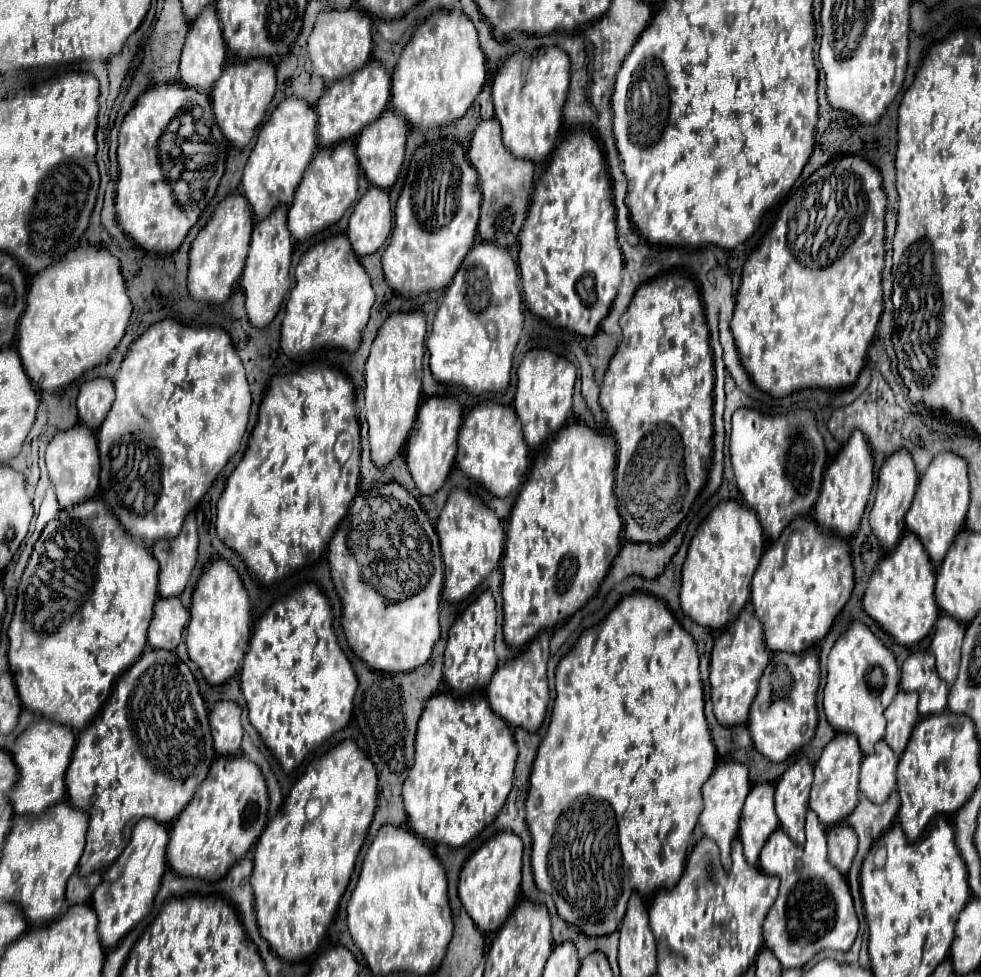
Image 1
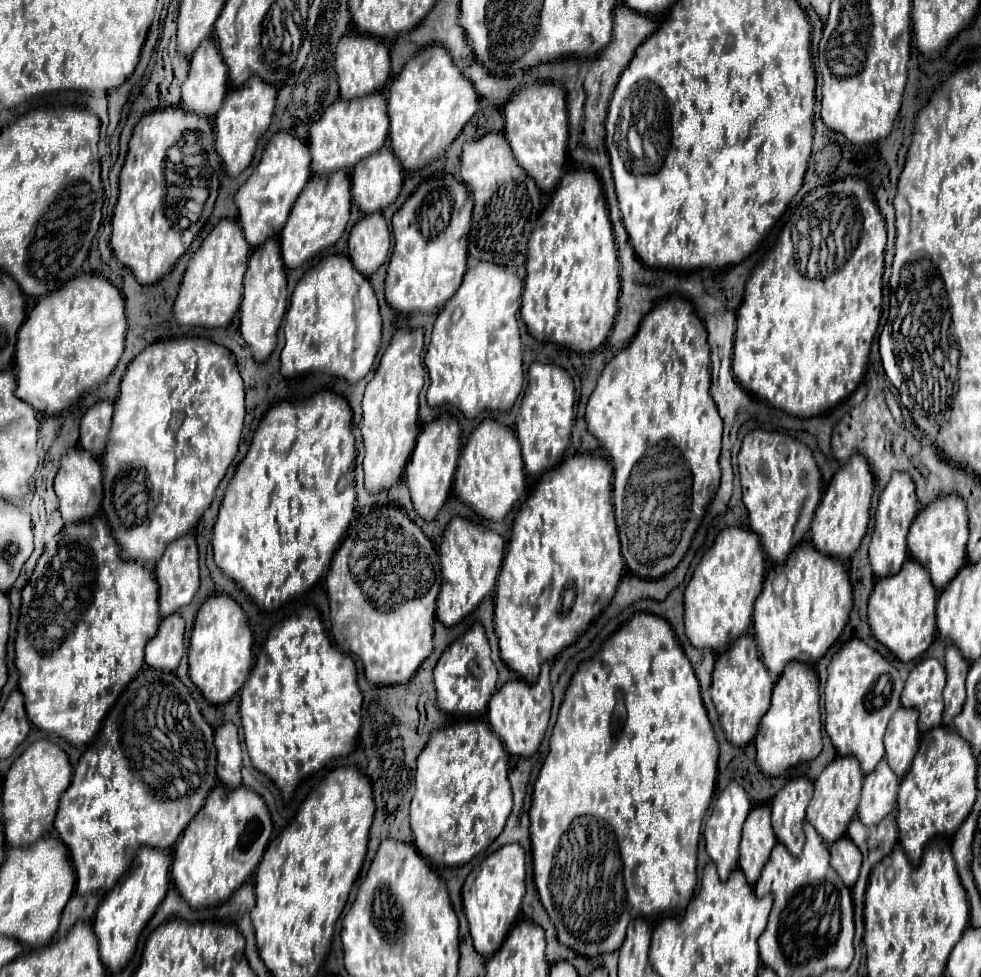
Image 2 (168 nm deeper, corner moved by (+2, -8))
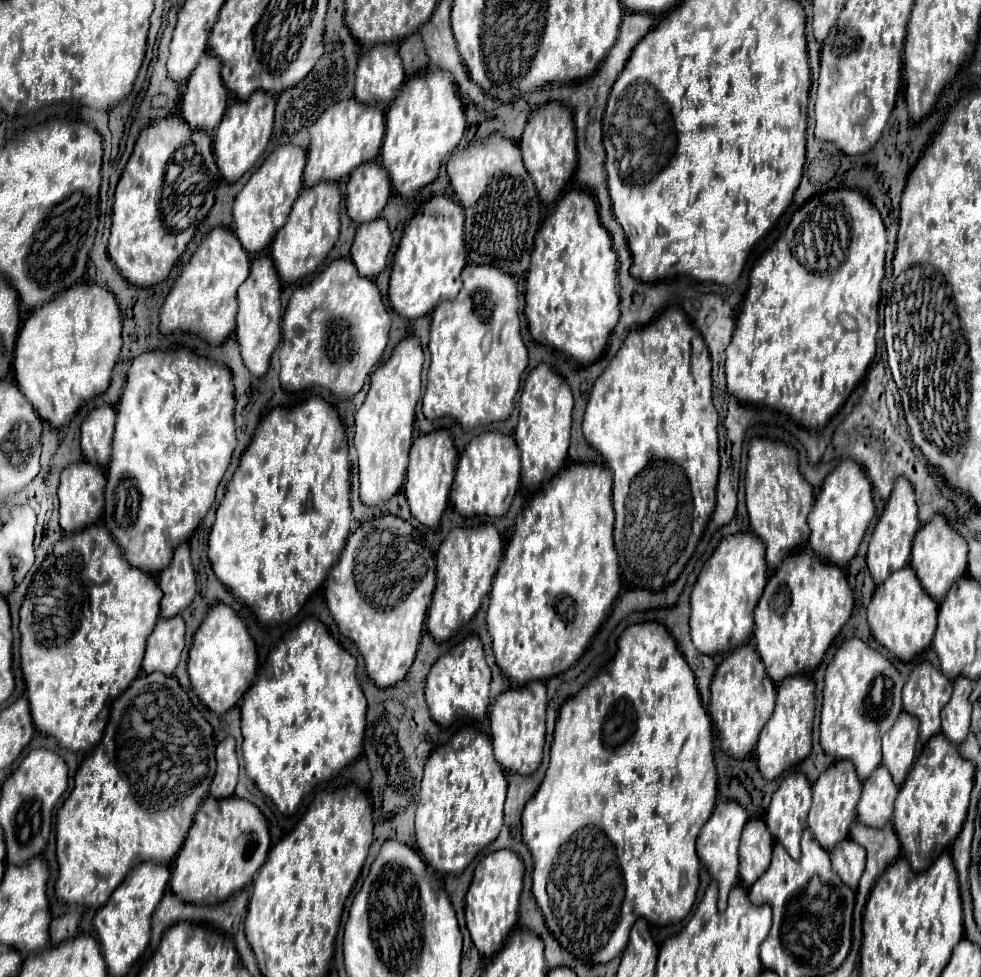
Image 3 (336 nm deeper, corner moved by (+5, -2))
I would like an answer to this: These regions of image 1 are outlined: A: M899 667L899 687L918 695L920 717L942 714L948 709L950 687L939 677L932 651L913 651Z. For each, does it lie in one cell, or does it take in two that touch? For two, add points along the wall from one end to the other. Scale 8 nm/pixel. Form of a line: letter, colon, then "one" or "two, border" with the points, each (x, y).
A: one

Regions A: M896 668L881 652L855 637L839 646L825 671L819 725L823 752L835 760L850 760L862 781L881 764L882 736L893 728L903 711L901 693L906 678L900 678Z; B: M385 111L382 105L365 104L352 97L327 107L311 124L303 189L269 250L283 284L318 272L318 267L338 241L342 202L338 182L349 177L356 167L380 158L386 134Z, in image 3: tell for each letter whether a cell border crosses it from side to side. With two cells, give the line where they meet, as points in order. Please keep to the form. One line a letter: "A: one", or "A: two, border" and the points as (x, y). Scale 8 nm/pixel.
A: one
B: two, border (337, 182), (319, 182), (312, 186), (303, 187)

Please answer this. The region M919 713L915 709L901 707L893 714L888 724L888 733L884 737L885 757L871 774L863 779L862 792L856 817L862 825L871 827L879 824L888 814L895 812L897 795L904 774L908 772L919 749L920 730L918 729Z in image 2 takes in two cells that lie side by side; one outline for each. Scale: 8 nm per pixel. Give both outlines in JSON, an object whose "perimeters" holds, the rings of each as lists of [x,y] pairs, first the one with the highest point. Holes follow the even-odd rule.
{"perimeters":[[[[901,707],[893,714],[884,737],[885,759],[898,779],[902,779],[913,763],[919,749],[919,713],[915,709]]],[[[885,758],[876,766],[876,770],[864,776],[856,815],[862,825],[876,826],[888,814],[895,812],[901,781]]]]}

